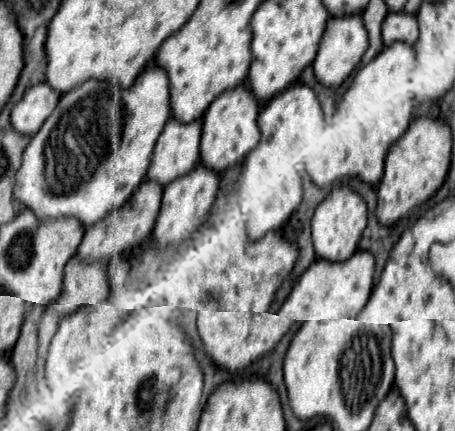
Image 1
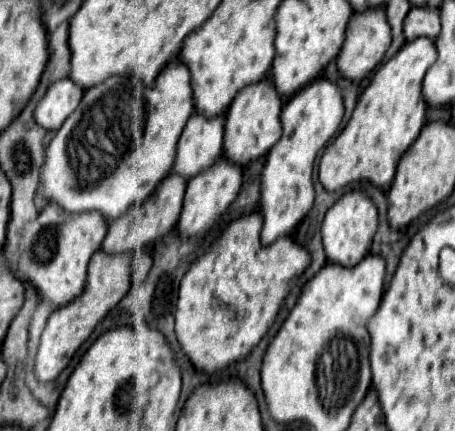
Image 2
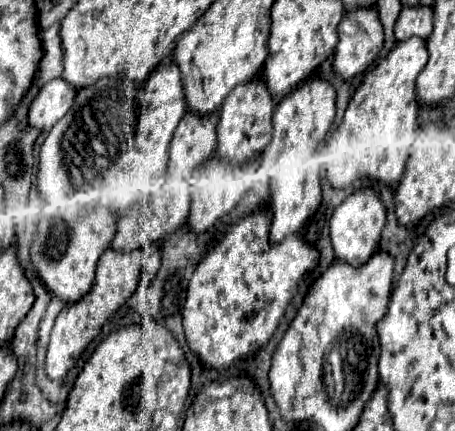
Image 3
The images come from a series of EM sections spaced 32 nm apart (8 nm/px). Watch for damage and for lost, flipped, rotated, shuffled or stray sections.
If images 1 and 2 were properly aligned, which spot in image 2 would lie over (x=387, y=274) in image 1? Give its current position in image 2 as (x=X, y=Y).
(x=398, y=279)

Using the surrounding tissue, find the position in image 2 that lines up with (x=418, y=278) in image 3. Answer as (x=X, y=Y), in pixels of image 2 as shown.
(x=410, y=279)

